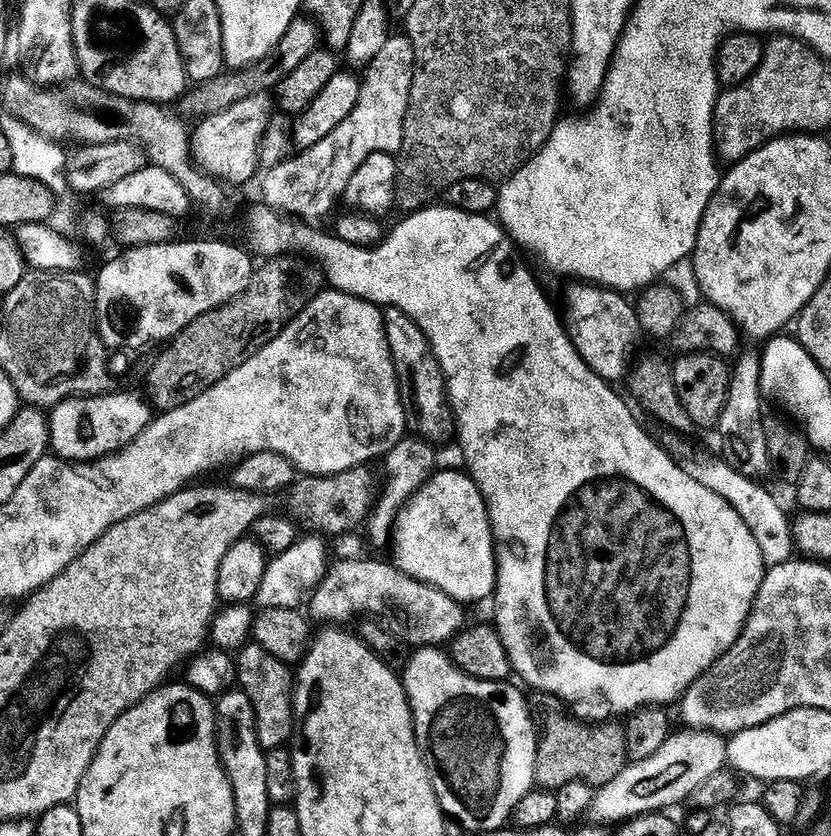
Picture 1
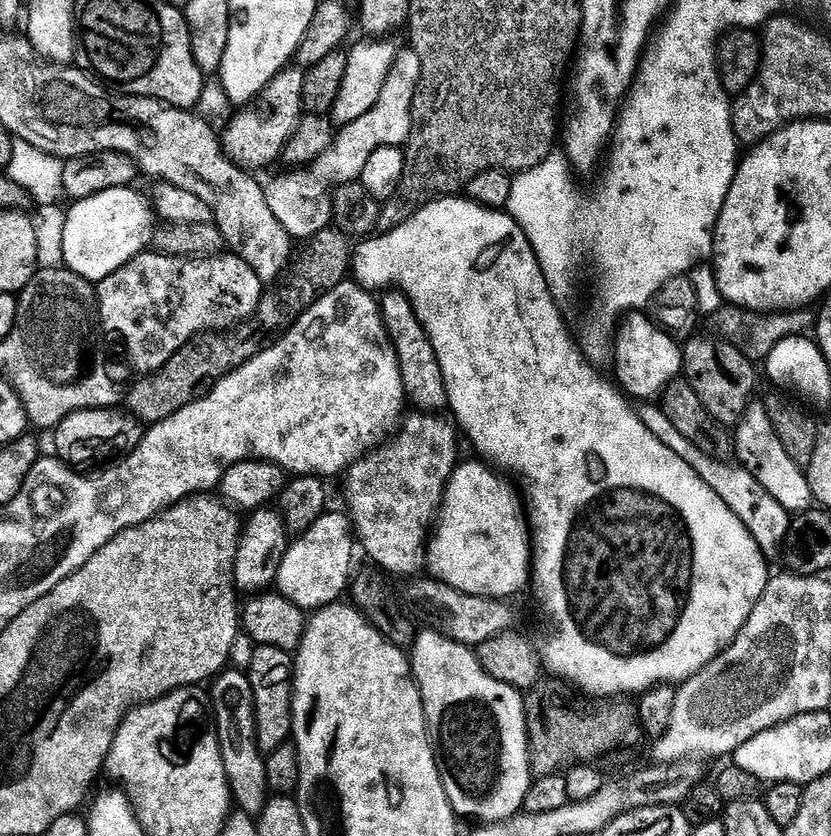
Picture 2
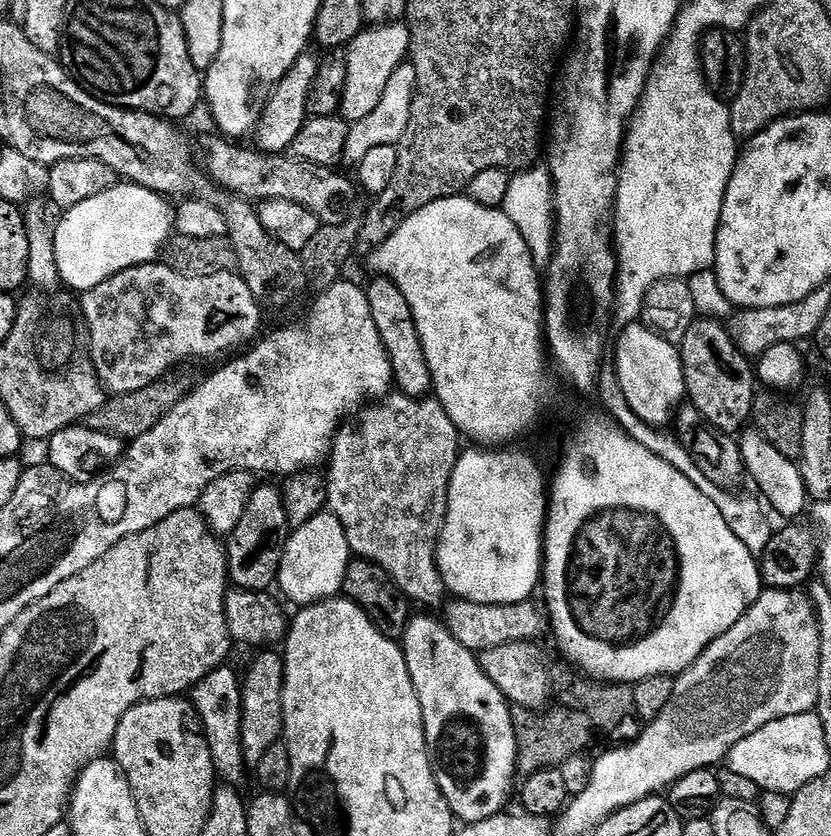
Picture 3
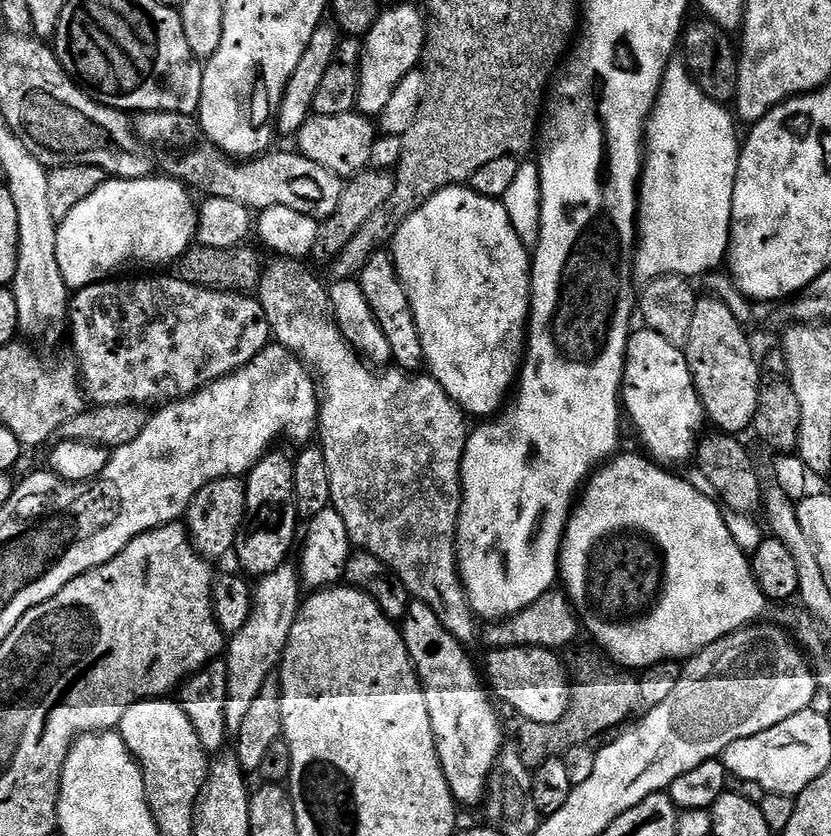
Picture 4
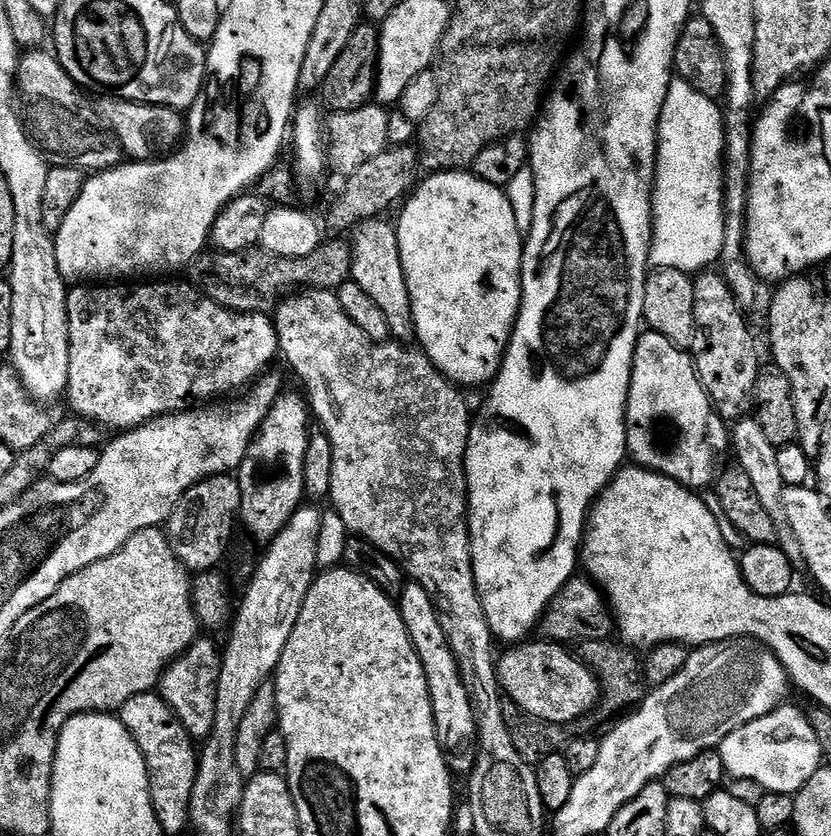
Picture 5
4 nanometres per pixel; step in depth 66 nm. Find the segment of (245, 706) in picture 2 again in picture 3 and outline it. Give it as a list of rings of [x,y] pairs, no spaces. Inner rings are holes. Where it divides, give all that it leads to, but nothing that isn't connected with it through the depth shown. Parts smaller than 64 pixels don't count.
[[[229,666],[214,669],[206,678],[202,678],[190,690],[190,699],[200,722],[204,726],[204,737],[208,739],[212,761],[217,773],[224,776],[229,785],[239,785],[244,776],[246,763],[244,761],[244,746],[242,744],[242,724],[244,718],[244,689],[241,677]]]

